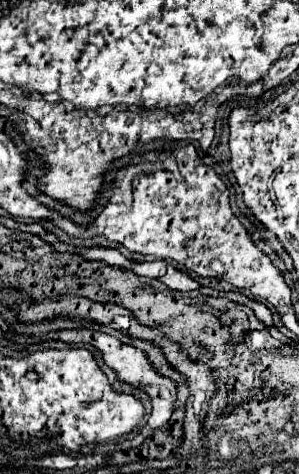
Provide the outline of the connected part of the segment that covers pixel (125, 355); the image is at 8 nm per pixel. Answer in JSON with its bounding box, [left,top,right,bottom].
[38,329,177,447]

